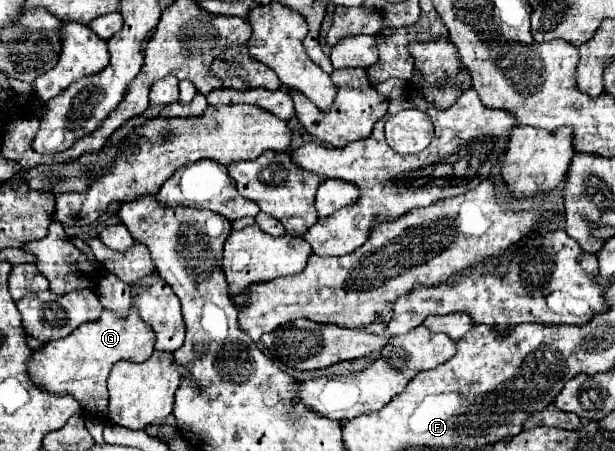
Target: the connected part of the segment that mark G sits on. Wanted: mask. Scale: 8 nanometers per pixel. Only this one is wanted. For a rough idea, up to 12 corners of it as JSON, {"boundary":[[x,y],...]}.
{"boundary":[[137,306],[33,352],[29,376],[105,414],[115,362],[145,362],[153,328]]}

